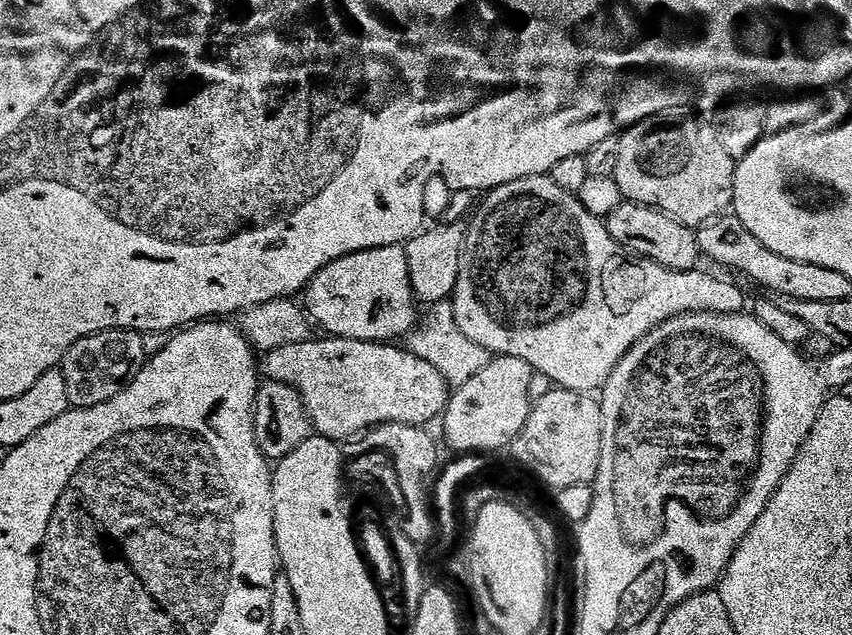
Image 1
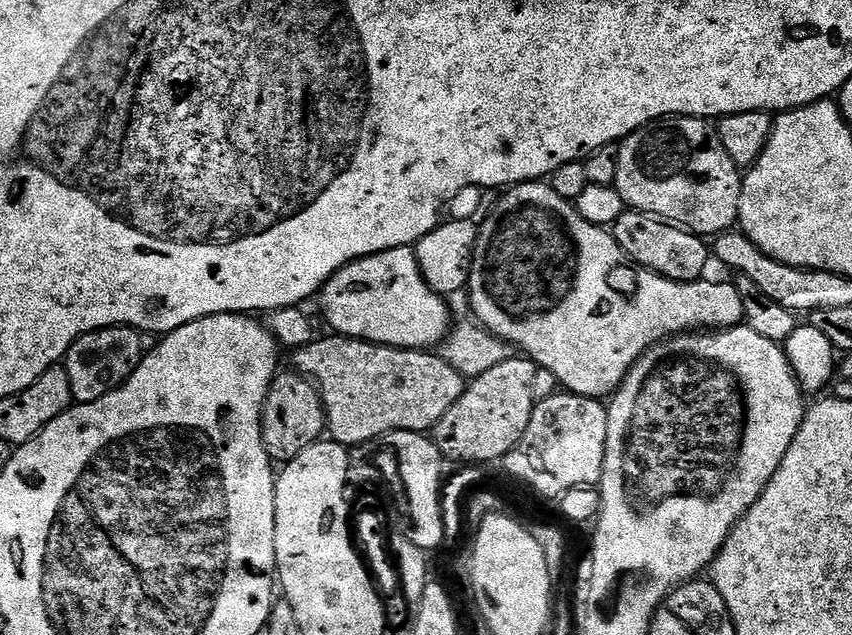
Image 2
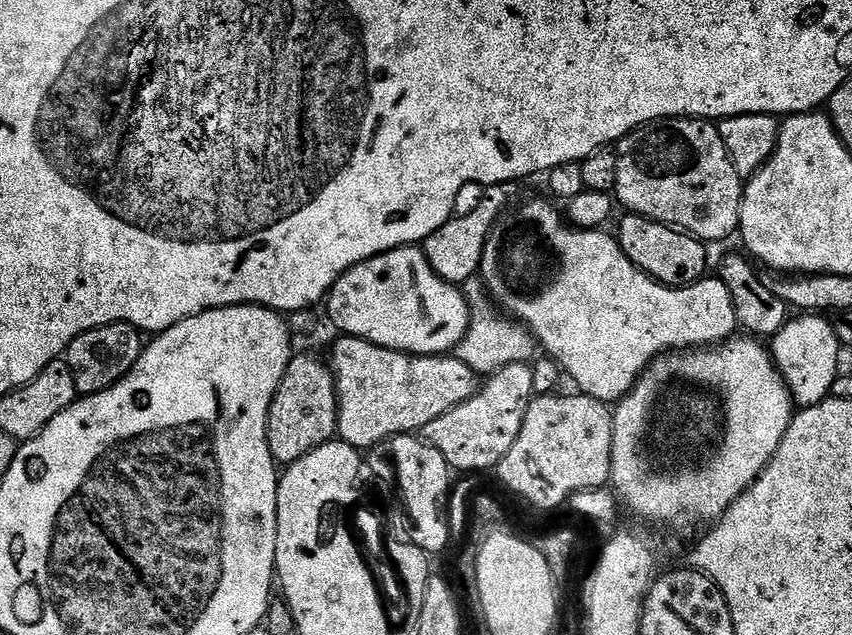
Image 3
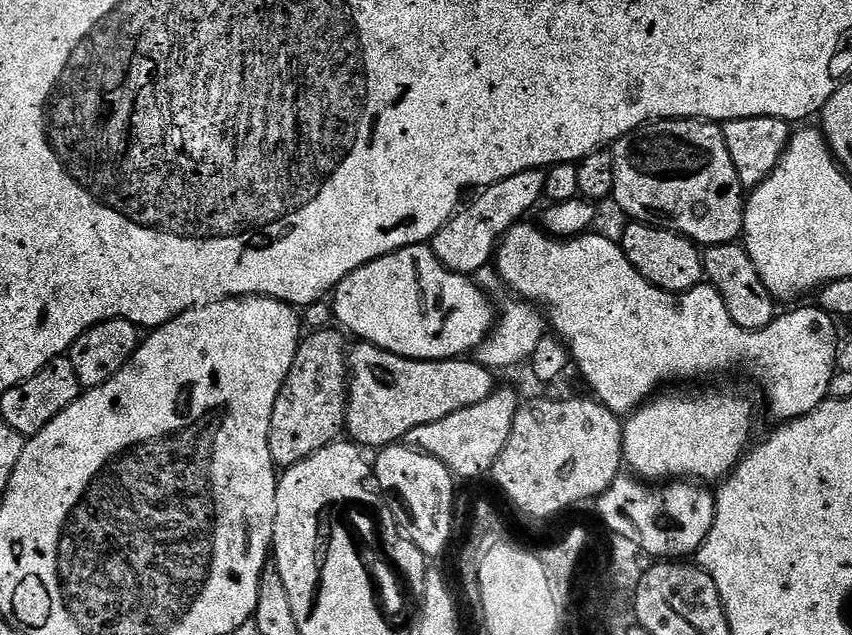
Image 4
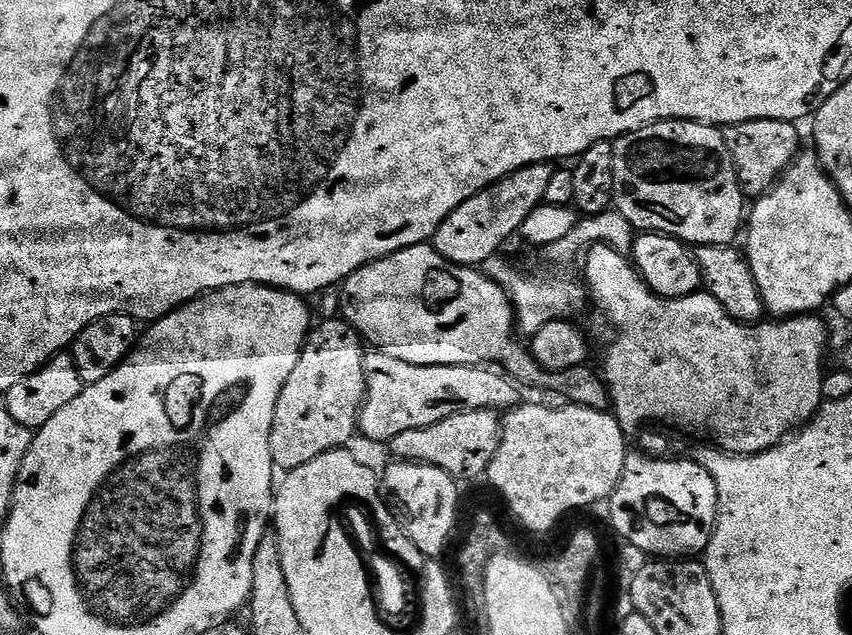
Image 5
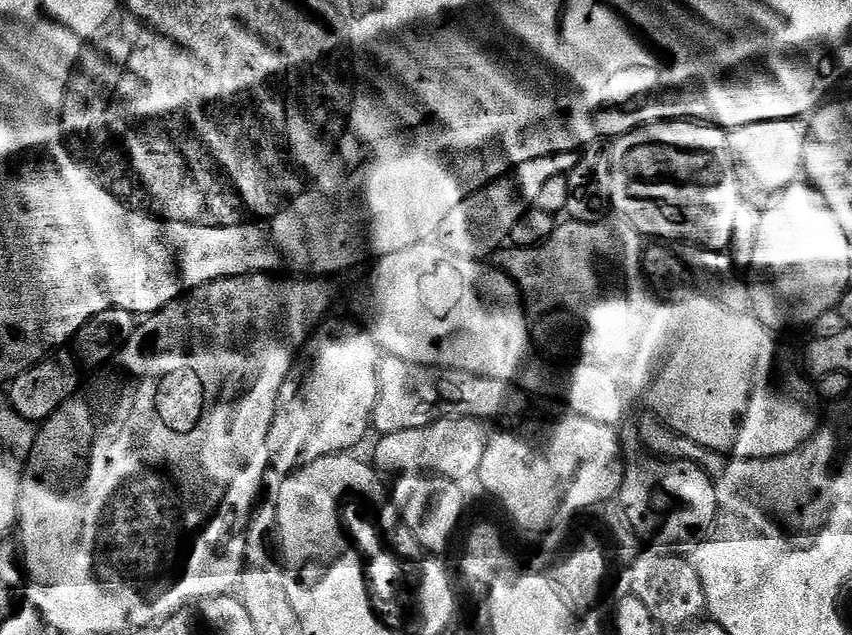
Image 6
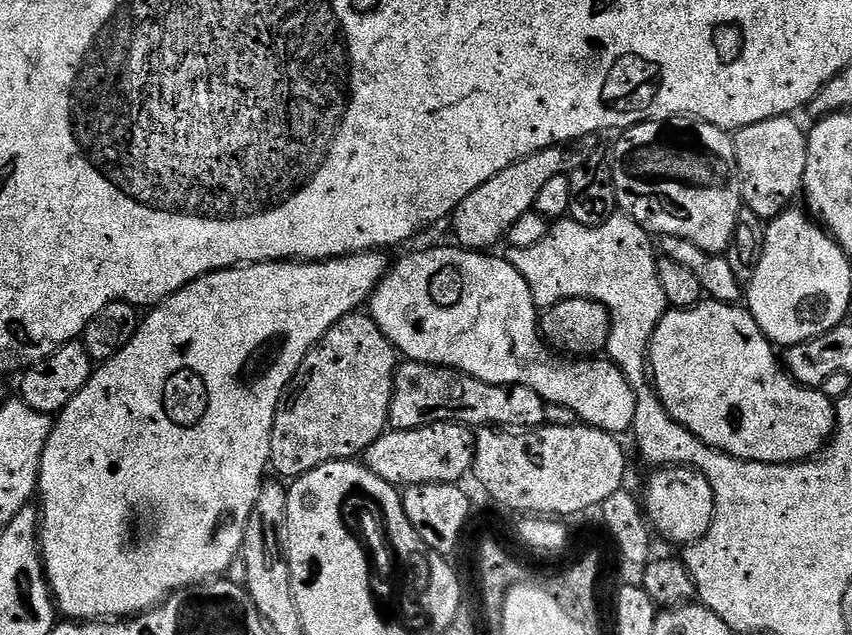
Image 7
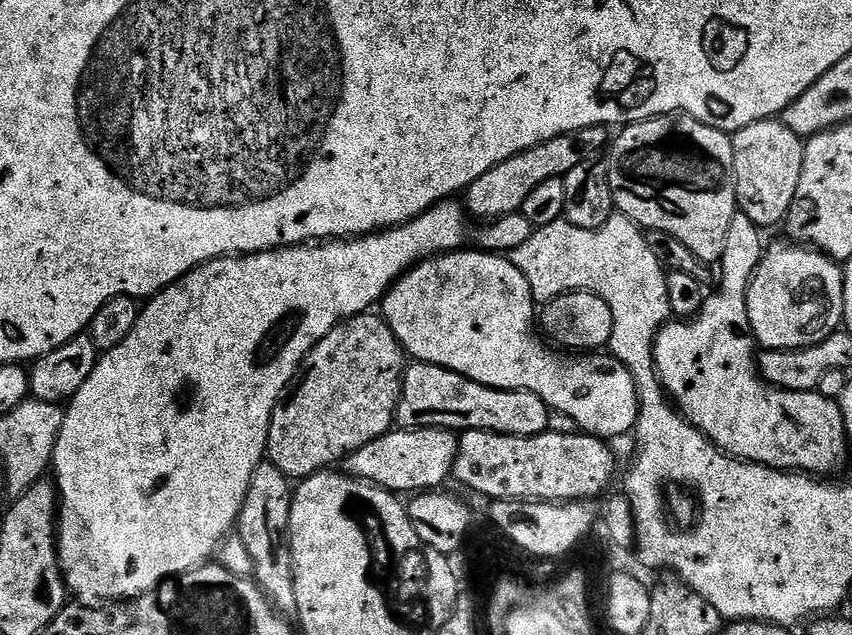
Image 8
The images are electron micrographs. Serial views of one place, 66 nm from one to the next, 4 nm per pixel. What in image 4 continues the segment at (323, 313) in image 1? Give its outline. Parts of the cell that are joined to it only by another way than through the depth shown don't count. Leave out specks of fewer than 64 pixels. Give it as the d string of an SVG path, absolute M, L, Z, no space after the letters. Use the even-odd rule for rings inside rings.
M411 244L405 248L394 250L374 262L366 262L366 266L358 266L358 270L354 270L349 276L342 278L342 282L336 285L334 295L331 297L332 314L335 323L345 333L351 334L353 332L356 335L355 339L357 341L373 344L382 350L393 352L399 356L405 356L411 360L454 360L475 353L480 344L487 339L494 325L494 306L492 310L492 304L488 300L490 300L489 297L475 284L472 278L463 276L461 272L452 272L432 253L431 247L428 244Z

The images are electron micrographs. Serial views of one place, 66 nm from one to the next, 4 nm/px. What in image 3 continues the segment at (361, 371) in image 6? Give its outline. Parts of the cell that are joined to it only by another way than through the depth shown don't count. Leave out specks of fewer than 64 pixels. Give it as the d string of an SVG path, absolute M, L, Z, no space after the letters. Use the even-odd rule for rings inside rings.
M293 355L270 406L270 454L277 465L287 466L310 450L329 443L336 435L336 381L332 378L331 367L316 356Z

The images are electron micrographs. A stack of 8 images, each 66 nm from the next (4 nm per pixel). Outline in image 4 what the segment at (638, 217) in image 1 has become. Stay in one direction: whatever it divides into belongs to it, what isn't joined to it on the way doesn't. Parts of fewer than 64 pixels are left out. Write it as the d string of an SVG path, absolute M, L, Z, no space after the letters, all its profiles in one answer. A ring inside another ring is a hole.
M628 222L624 228L624 237L619 237L618 243L634 270L638 270L642 278L646 278L663 292L688 292L691 288L701 287L705 279L704 257L696 241L681 236L679 232L673 232L671 228Z

